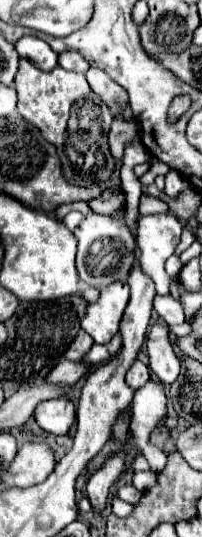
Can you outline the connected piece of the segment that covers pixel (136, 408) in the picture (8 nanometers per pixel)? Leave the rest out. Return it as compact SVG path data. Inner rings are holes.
M149 380L143 388L135 392L133 398L133 416L129 424L129 436L133 444L144 452L150 468L154 472L161 472L166 463L167 455L150 443L151 430L167 418L167 396L165 384Z

